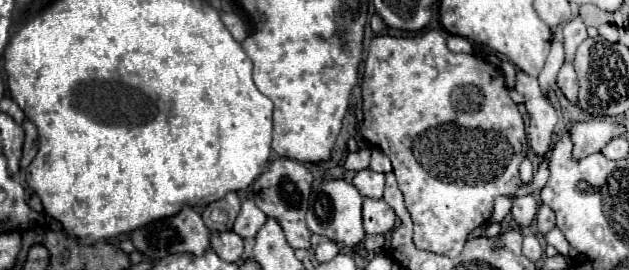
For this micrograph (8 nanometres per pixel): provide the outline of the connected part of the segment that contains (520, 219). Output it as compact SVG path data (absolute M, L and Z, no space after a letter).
M525 195L525 197L517 197L513 201L511 215L513 215L513 219L519 225L529 225L535 219L535 213L537 213L537 201L535 201L535 197Z

